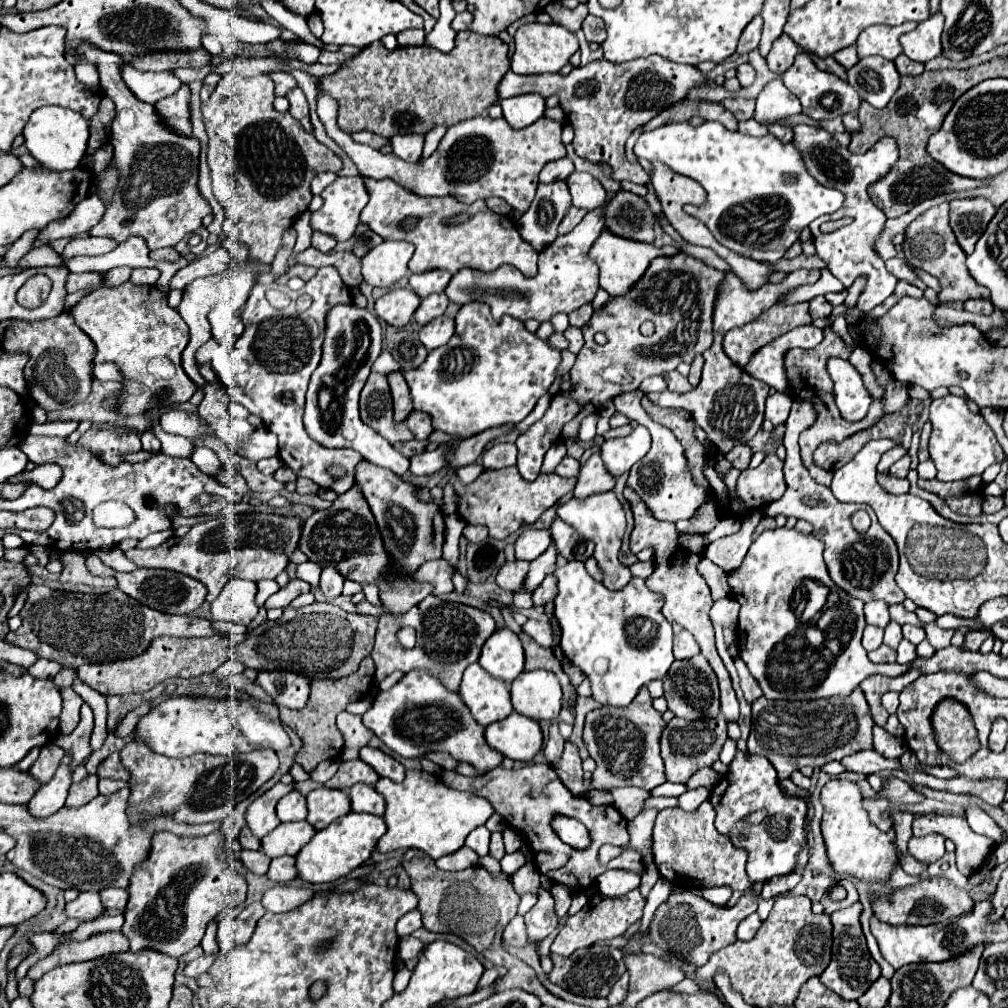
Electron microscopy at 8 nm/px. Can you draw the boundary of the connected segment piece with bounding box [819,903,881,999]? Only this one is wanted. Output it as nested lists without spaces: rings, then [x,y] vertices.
[[[855,903],[847,909],[841,909],[829,915],[833,923],[833,957],[831,957],[829,967],[819,975],[819,979],[825,987],[829,987],[831,991],[835,991],[837,995],[845,999],[859,999],[875,983],[875,979],[881,977],[881,969],[871,957],[865,943],[865,935],[859,921],[861,911],[863,911],[863,905]]]

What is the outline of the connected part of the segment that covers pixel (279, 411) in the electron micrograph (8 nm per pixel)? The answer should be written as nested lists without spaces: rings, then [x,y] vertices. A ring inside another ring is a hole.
[[[321,267],[313,279],[307,281],[303,293],[311,295],[313,305],[297,313],[295,299],[301,291],[287,291],[291,305],[287,309],[275,309],[269,305],[265,285],[255,285],[243,309],[245,331],[235,343],[235,363],[237,363],[237,387],[231,391],[233,399],[249,409],[253,415],[261,417],[269,431],[279,437],[279,457],[291,467],[297,477],[307,477],[319,487],[333,489],[335,493],[345,493],[353,485],[355,467],[361,461],[361,455],[353,449],[327,449],[313,441],[303,427],[303,405],[305,391],[309,385],[311,373],[317,369],[321,359],[321,343],[325,333],[325,313],[335,303],[349,303],[351,291],[343,289],[343,281],[335,267]],[[329,467],[343,467],[345,477],[331,477]]]

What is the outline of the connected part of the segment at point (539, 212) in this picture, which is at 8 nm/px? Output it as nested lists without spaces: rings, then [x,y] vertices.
[[[565,181],[541,183],[531,207],[519,219],[519,233],[533,249],[543,251],[557,237],[557,225],[571,207],[571,193]]]

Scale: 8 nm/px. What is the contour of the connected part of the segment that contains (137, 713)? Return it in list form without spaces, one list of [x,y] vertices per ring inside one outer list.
[[[146,702],[143,705],[129,711],[124,716],[120,725],[118,726],[116,730],[117,735],[123,738],[131,735],[140,717],[149,713],[150,710],[151,710],[150,702]]]

